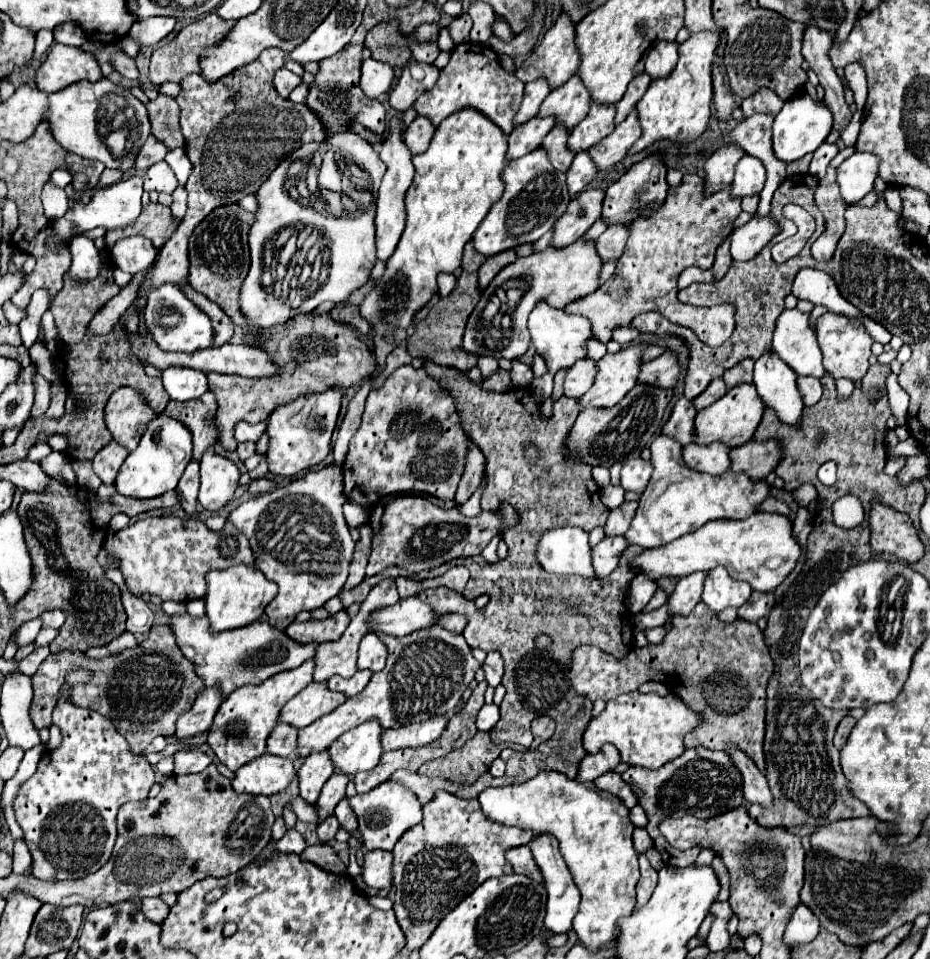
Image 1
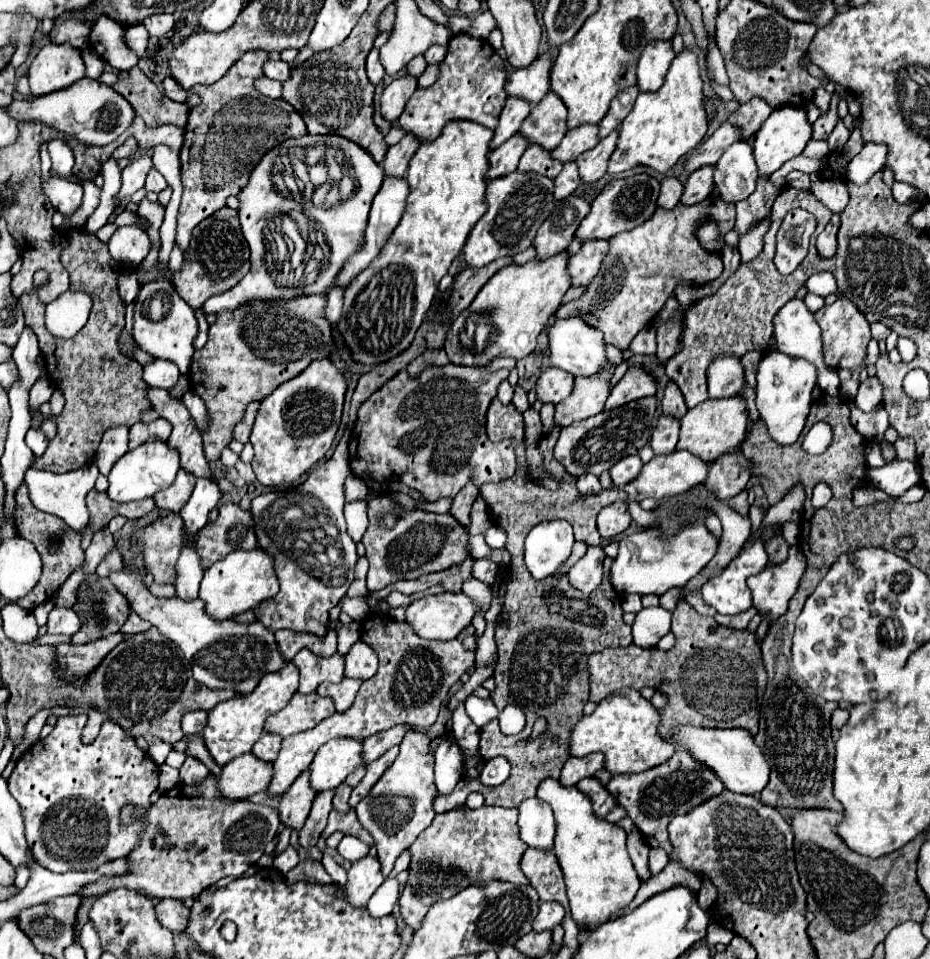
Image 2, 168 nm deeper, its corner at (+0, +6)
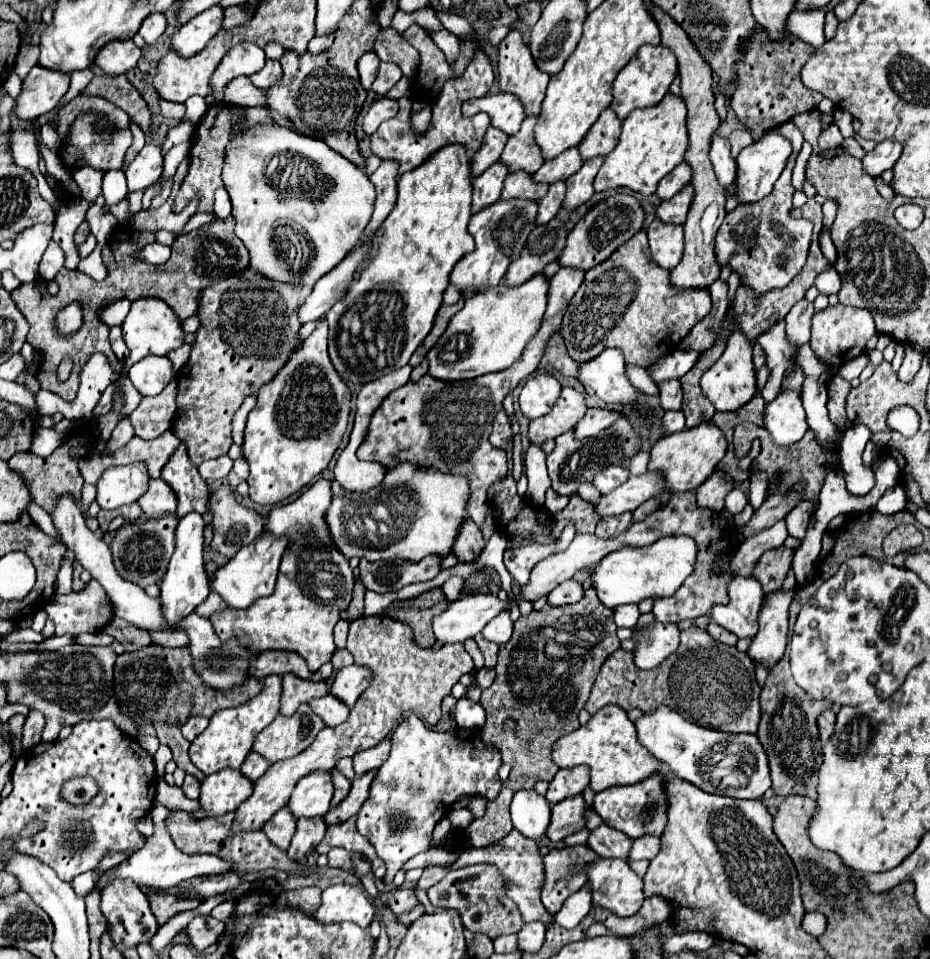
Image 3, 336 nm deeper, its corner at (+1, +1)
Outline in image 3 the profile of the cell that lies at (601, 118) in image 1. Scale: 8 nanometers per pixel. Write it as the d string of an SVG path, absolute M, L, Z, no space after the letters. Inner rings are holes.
M578 147L566 149L566 153L560 153L554 161L546 161L538 173L534 173L534 181L540 183L554 183L554 181L564 181L572 173L576 173L582 167L582 157L578 153Z

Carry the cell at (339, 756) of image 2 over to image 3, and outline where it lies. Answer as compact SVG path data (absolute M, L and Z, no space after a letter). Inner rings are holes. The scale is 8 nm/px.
M308 773L298 781L288 807L292 809L294 817L318 817L326 815L334 793L334 783L330 781L330 773Z

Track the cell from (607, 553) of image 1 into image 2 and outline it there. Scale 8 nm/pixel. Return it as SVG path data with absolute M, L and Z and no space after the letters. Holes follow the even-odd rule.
M589 546L587 554L569 570L569 584L585 594L593 592L603 578L603 548Z

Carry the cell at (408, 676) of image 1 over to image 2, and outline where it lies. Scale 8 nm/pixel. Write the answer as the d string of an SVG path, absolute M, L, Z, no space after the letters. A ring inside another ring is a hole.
M367 614L361 622L361 642L375 648L379 658L379 670L371 680L365 680L357 692L353 706L347 712L337 712L299 736L285 738L281 754L273 762L273 778L267 788L269 796L283 796L295 778L307 770L311 756L333 738L355 738L365 740L377 732L389 730L397 724L411 724L417 728L429 728L435 724L439 706L447 696L449 688L475 664L475 652L467 650L461 640L423 640L417 636L407 622L397 622L389 614Z

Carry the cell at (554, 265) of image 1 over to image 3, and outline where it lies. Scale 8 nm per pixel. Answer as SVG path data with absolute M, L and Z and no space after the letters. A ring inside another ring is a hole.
M544 273L534 275L518 287L498 285L498 289L486 289L486 293L474 293L466 299L464 307L450 319L448 329L428 351L428 373L436 379L458 381L474 379L486 373L504 371L522 359L522 353L532 341L546 311L546 293L550 279Z

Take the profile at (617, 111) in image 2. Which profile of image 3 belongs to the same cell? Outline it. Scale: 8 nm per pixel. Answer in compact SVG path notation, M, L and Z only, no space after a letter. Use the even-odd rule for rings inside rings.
M610 107L602 111L598 121L590 127L590 133L578 145L582 159L586 161L590 157L608 155L618 143L620 125L622 125L622 119L618 119L618 115Z

